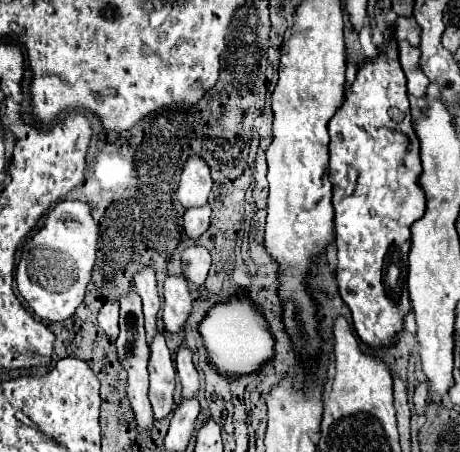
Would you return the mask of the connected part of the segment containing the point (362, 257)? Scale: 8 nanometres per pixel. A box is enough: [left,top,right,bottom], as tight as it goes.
[329,33,425,347]

